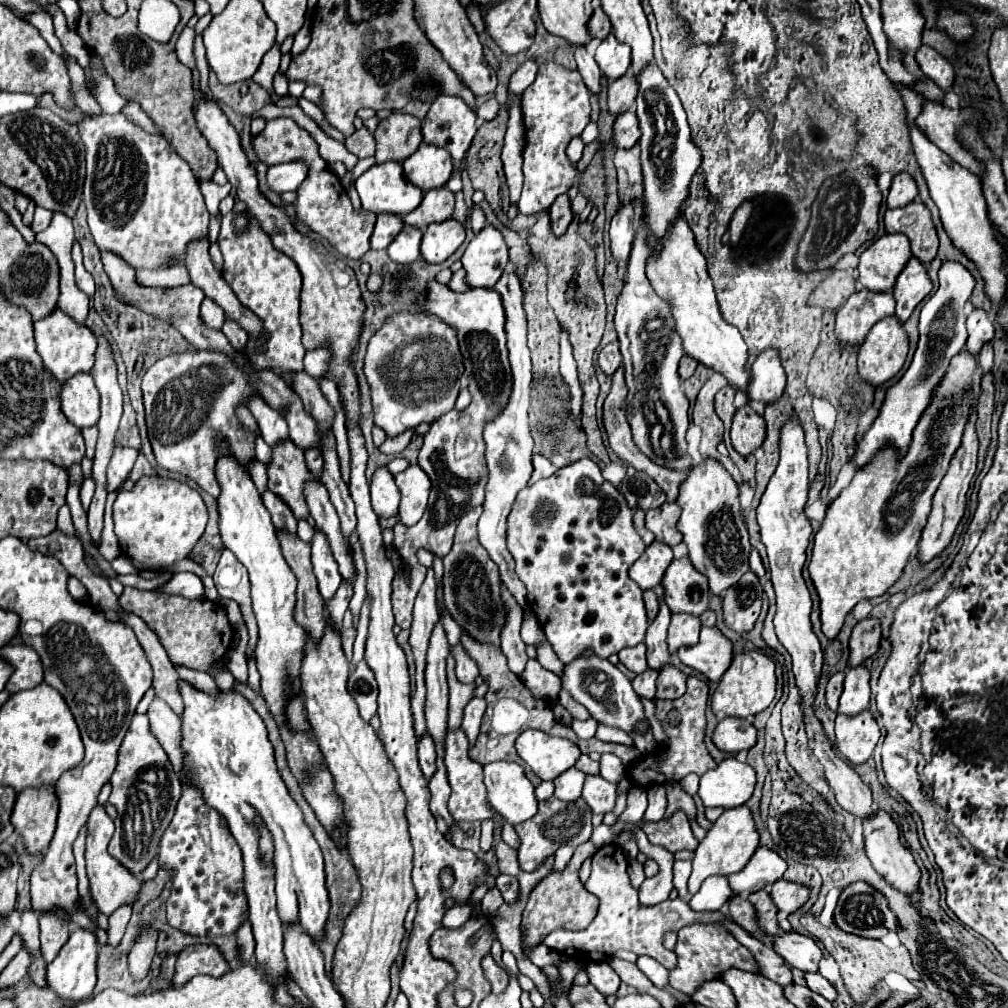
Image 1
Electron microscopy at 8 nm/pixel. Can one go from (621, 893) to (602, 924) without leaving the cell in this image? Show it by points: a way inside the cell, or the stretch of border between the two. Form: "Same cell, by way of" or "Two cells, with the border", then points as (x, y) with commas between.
Same cell, by way of (608, 909)

